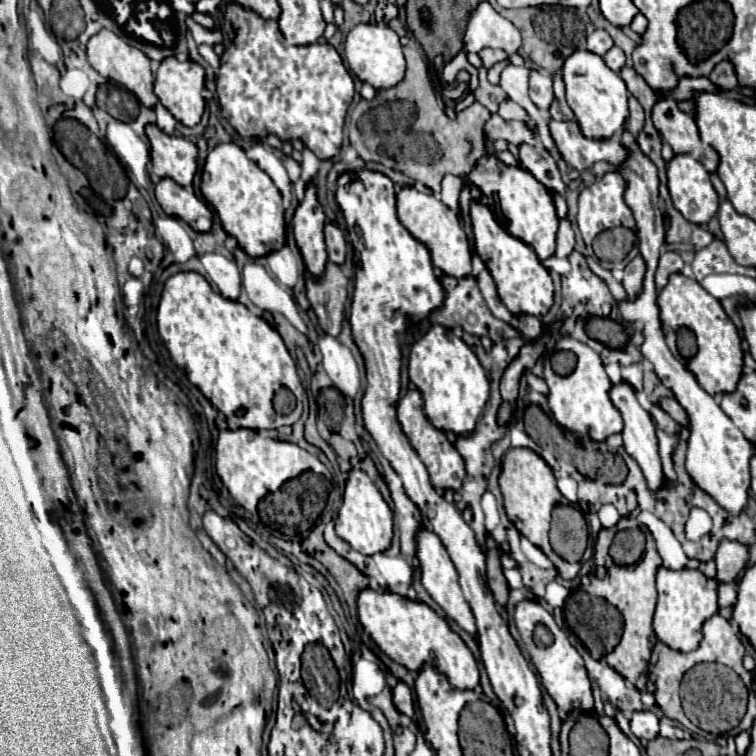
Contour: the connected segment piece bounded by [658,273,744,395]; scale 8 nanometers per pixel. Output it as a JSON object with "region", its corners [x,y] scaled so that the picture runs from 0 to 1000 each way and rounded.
{"region":[[[892,361],[884,377],[870,388],[873,425],[878,438],[893,439],[897,433],[910,433],[921,443],[923,467],[910,478],[910,488],[918,493],[921,504],[939,522],[955,522],[974,515],[981,496],[981,462],[979,443],[966,419],[958,414],[950,396],[926,380],[921,369]]]}

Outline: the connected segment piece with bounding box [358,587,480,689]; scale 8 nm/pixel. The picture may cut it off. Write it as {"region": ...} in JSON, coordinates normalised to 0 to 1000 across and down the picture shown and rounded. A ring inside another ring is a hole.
{"region":[[[479,779],[474,787],[474,819],[492,848],[524,877],[542,888],[553,888],[561,877],[571,877],[606,911],[627,911],[635,903],[632,880],[614,848],[574,811],[563,798],[537,792],[519,782]]]}

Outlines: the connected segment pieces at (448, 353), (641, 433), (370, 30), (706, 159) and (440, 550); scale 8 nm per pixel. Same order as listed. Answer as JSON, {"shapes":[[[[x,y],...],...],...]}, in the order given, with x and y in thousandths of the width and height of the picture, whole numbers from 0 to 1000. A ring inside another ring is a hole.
{"shapes":[[[[571,430],[563,443],[545,456],[540,493],[542,504],[558,520],[561,546],[577,567],[598,570],[601,575],[622,575],[627,570],[648,525],[648,504],[627,464],[603,446],[598,435]]],[[[817,507],[810,512],[807,517],[807,528],[812,533],[812,538],[820,544],[823,554],[825,554],[825,567],[823,567],[823,581],[825,581],[825,594],[828,599],[844,612],[844,618],[852,626],[854,642],[860,649],[870,649],[878,642],[878,626],[876,626],[876,610],[873,610],[873,599],[870,599],[870,581],[868,581],[868,565],[860,554],[860,546],[852,544],[841,528],[839,515],[831,507]]],[[[471,33],[455,54],[455,70],[460,91],[481,110],[489,110],[495,118],[521,115],[534,104],[537,81],[532,73],[529,49],[513,33]]],[[[886,128],[873,131],[865,139],[862,160],[865,160],[868,171],[873,173],[876,184],[886,189],[892,202],[910,202],[921,213],[926,213],[939,229],[947,226],[950,213],[952,213],[947,197],[929,189],[923,168],[921,168],[921,157],[915,152],[899,147],[894,142],[892,131],[886,131]]],[[[558,700],[550,710],[553,716],[553,739],[556,739],[556,755],[558,755],[558,774],[561,779],[566,782],[566,787],[585,803],[585,808],[606,824],[606,829],[611,829],[622,843],[630,843],[630,824],[627,824],[627,813],[624,813],[624,806],[622,800],[616,798],[614,787],[611,787],[611,779],[606,774],[606,758],[603,758],[603,750],[601,745],[595,742],[585,716],[569,702],[569,700]]]]}

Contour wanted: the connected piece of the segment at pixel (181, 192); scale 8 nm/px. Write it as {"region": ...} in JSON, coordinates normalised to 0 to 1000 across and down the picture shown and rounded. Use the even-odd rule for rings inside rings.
{"region":[[[217,234],[206,245],[206,263],[220,284],[246,292],[257,306],[270,308],[280,300],[280,279],[257,255],[249,255],[233,239]]]}

